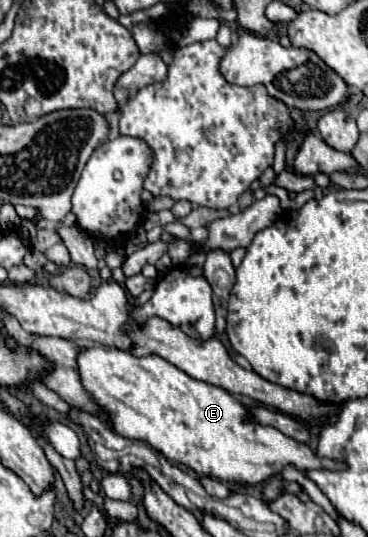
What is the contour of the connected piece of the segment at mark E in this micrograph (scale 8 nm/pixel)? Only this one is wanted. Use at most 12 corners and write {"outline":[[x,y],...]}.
{"outline":[[90,346],[84,388],[170,462],[256,486],[346,468],[160,356]]}

